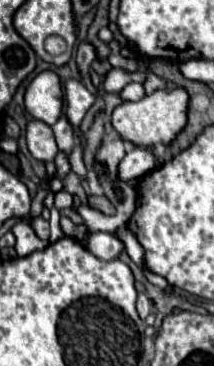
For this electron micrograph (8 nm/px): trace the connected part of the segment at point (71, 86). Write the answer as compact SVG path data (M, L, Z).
M68 80L64 84L65 97L68 100L68 116L70 116L70 122L72 122L72 130L74 130L74 136L82 136L82 130L80 130L80 124L82 124L82 118L84 114L90 110L90 106L94 104L94 94L90 94L86 90L86 86L78 80Z

